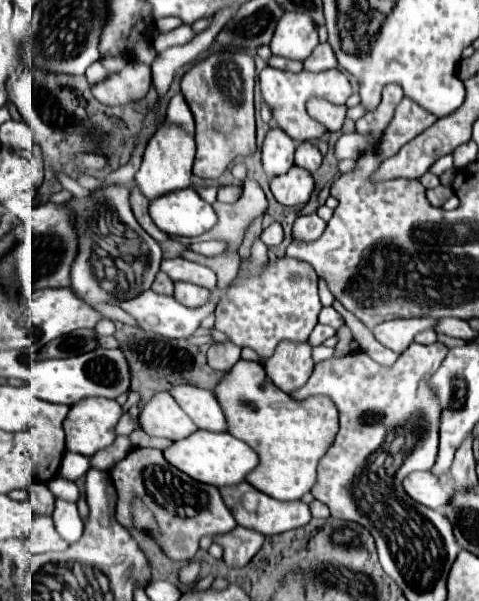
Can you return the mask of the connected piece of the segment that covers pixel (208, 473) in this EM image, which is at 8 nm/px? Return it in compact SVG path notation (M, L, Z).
M194 431L190 437L182 441L174 441L168 449L162 451L166 461L180 469L182 473L190 475L192 479L200 483L208 483L214 487L224 487L224 485L238 485L244 481L244 477L258 465L258 455L232 437L230 433L212 433L212 431Z

